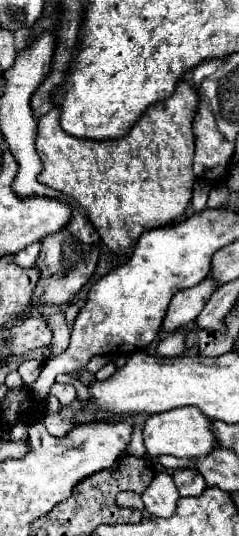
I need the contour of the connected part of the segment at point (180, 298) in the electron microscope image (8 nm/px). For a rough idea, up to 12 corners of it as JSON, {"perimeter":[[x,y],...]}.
{"perimeter":[[205,278],[197,286],[175,294],[161,330],[193,322],[215,292]]}

